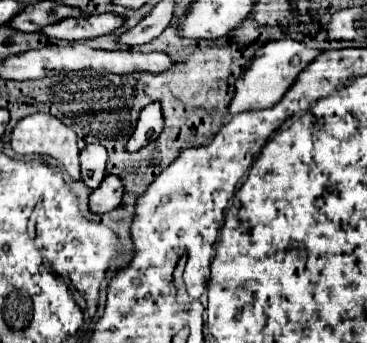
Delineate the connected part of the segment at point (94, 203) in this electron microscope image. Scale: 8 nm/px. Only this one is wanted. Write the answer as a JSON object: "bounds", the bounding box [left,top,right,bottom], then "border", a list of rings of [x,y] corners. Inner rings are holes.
{"bounds":[90,174,124,214],"border":[[[108,174],[104,178],[104,184],[100,184],[100,188],[96,188],[90,194],[90,210],[96,212],[96,214],[110,212],[110,210],[120,206],[122,194],[124,194],[122,180],[118,176],[114,176],[114,174]]]}

